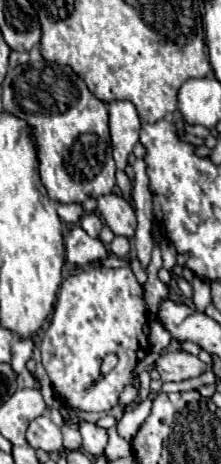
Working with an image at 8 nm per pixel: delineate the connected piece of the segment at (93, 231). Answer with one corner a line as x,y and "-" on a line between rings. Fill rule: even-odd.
84,215
82,221
80,221
80,225
84,227
84,231
86,231
90,237
98,237
102,225
100,225
100,221
96,221
96,219
92,219
92,217
96,217
96,215

